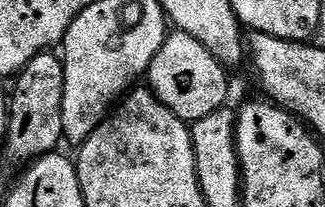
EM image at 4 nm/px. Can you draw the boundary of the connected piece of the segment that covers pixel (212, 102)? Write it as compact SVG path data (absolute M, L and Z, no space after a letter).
M174 29L167 34L163 47L151 62L148 87L157 99L172 109L172 113L176 113L176 117L193 125L227 106L226 94L230 91L230 83L226 75L227 68L223 67L219 59L212 57L212 53L204 49L196 37Z

